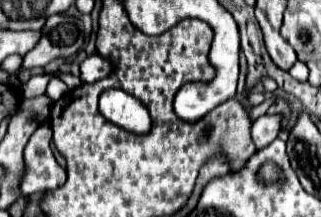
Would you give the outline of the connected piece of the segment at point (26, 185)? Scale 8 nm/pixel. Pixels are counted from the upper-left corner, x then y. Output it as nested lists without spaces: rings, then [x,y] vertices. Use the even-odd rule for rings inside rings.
[[[45,122],[33,132],[29,144],[25,146],[25,172],[20,183],[22,194],[53,190],[65,184],[65,170],[57,164],[49,148],[51,136],[53,130]]]

